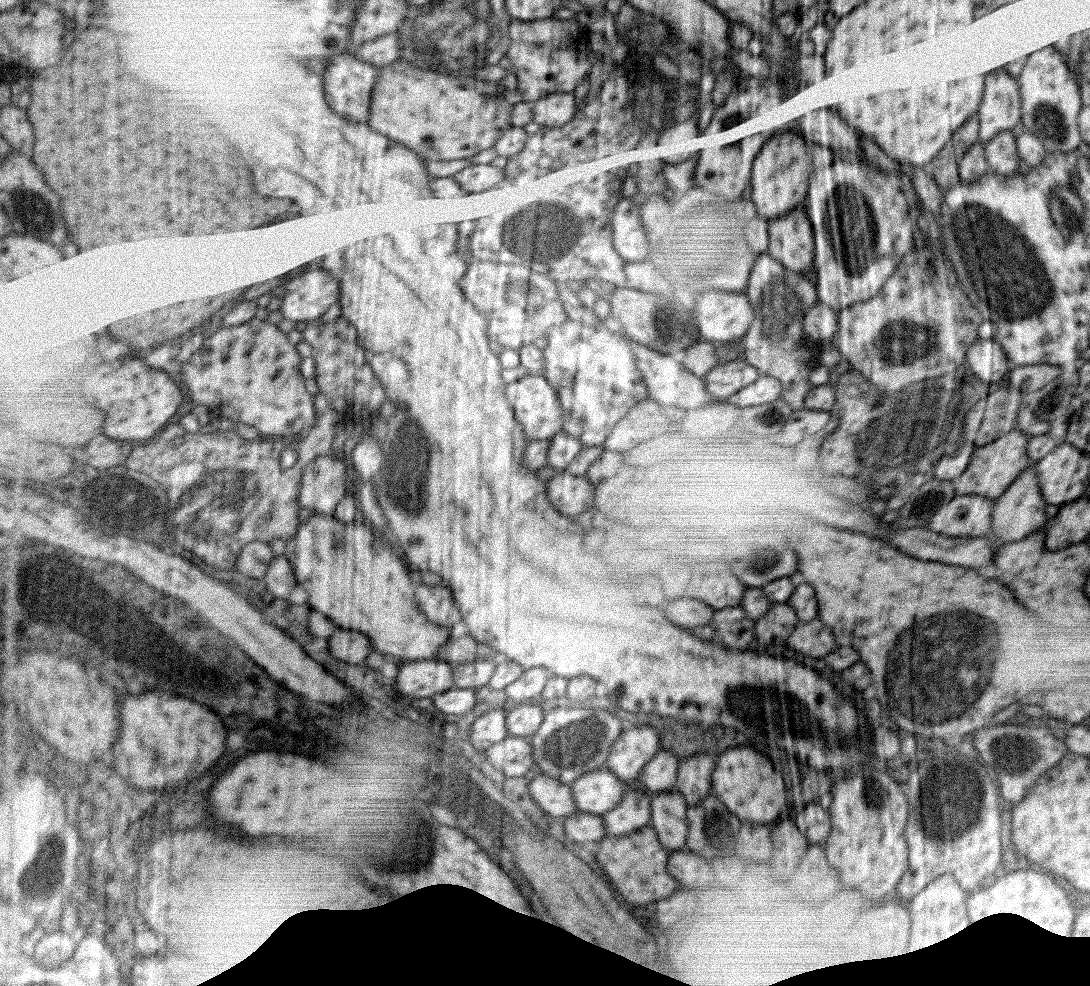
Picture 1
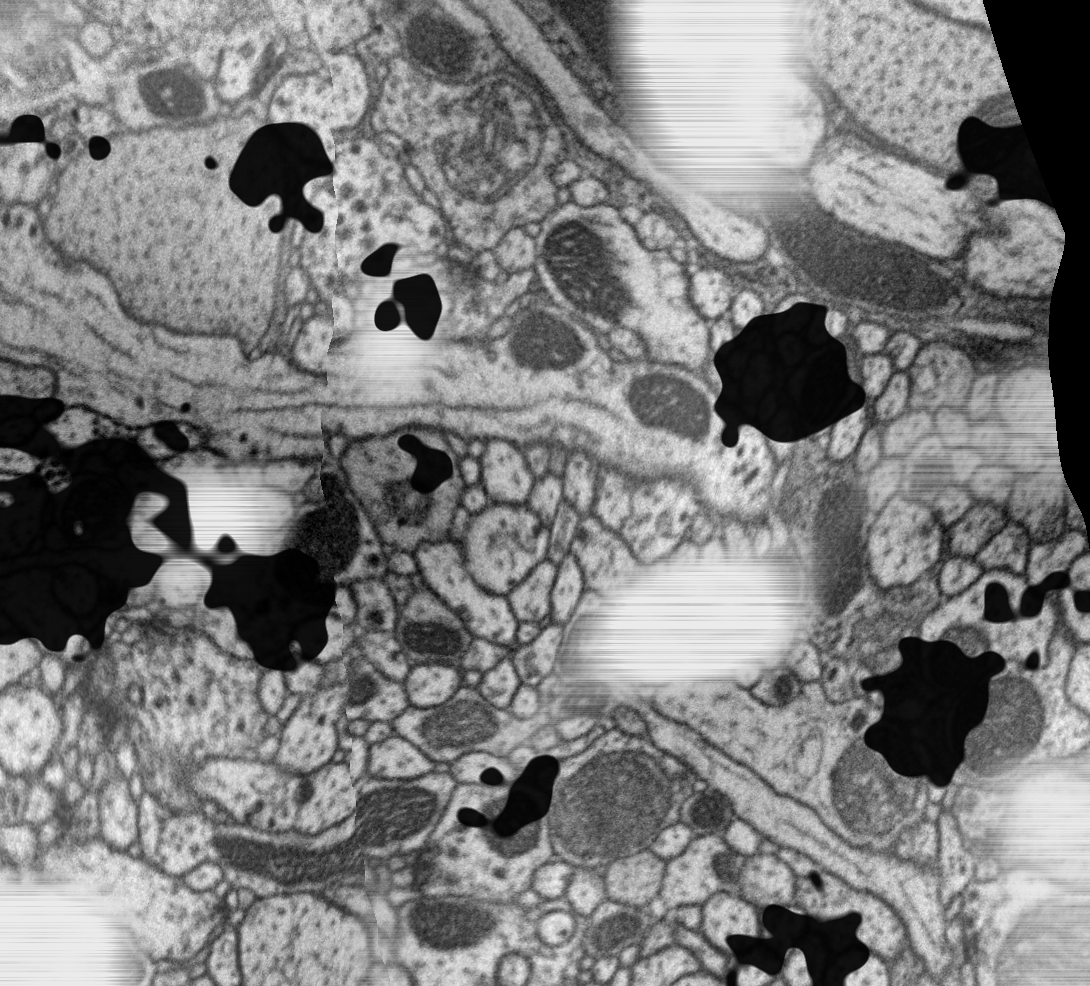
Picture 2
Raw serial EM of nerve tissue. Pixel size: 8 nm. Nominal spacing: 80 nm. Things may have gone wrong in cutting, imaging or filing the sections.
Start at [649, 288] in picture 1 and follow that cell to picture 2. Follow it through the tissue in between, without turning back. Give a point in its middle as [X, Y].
[378, 610]

